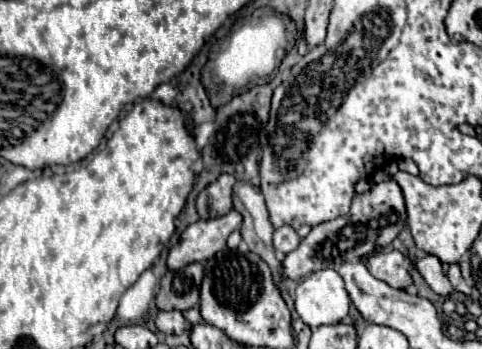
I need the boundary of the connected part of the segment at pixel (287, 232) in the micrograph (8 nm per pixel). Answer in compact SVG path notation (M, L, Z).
M283 225L283 227L275 229L275 233L273 233L273 247L275 247L277 251L281 251L281 253L293 251L299 241L301 241L301 237L299 237L297 231L295 231L293 227L289 227L289 225Z

